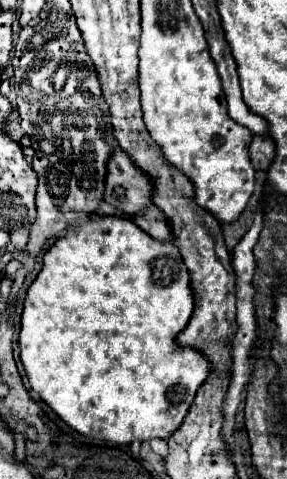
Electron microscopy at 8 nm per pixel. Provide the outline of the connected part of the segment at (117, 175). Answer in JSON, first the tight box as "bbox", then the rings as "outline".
{"bbox":[103,146,149,214],"outline":[[[113,146],[107,160],[103,200],[125,214],[133,214],[141,210],[141,206],[149,206],[149,180],[145,174],[137,174],[137,170],[133,170],[133,162],[125,158],[125,152],[119,146]]]}

